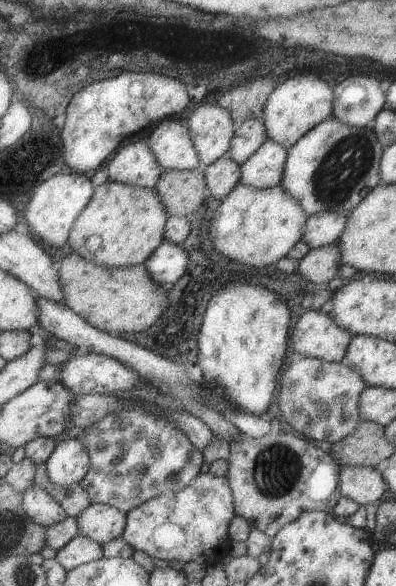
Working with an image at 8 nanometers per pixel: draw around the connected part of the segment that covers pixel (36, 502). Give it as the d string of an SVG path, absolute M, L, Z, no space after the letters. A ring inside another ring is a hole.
M36 482L33 483L33 487L25 489L21 497L23 499L24 511L38 525L49 528L55 523L65 521L65 509L51 497L51 493L47 493Z

